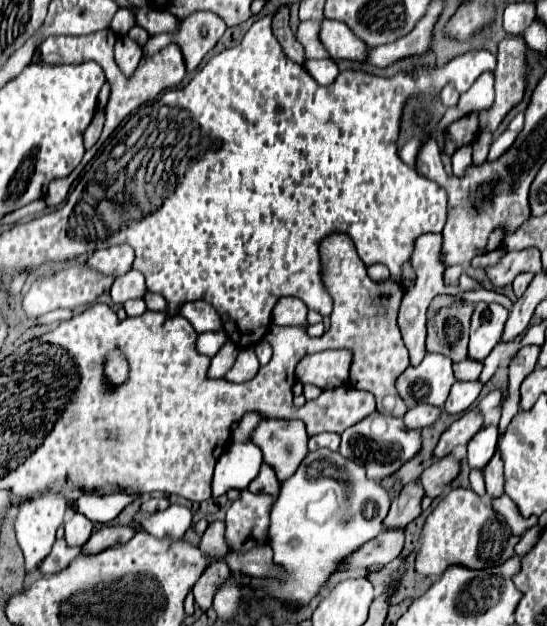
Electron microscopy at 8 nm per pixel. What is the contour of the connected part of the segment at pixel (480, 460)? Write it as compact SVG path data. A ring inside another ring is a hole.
M491 424L491 426L479 430L479 432L471 438L471 442L469 442L469 446L467 446L467 450L469 450L467 462L469 462L469 468L471 468L471 470L483 470L483 468L487 466L487 462L489 462L491 456L495 454L497 436L499 436L499 430L497 430L497 426Z

